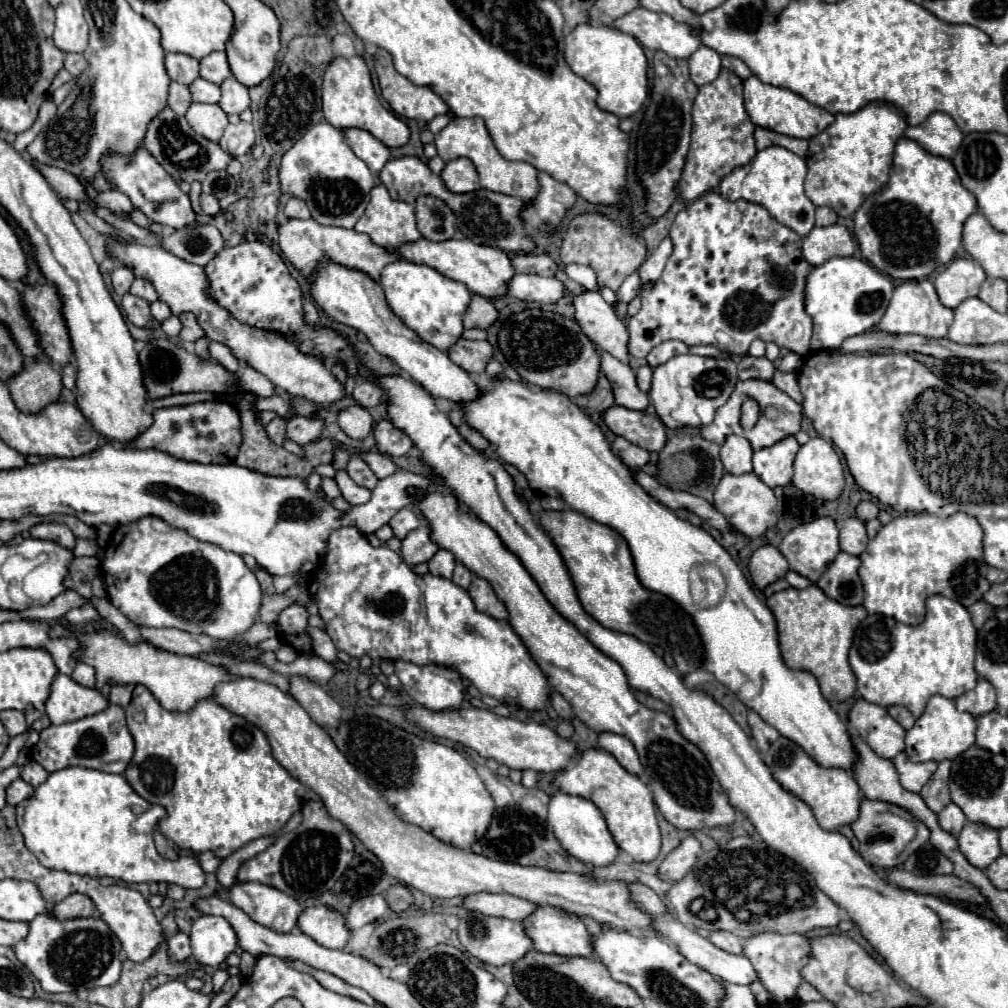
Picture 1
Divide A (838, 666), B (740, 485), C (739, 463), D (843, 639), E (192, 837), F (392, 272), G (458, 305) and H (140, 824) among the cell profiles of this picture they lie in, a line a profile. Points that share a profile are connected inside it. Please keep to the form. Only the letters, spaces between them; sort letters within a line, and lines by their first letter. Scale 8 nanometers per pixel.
A D
B
C
E
F G
H

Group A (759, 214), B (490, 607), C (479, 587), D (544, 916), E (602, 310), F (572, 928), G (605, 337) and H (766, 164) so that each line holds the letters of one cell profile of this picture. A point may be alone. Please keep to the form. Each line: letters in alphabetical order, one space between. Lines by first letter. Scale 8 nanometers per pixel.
A
B C
D F
E G
H

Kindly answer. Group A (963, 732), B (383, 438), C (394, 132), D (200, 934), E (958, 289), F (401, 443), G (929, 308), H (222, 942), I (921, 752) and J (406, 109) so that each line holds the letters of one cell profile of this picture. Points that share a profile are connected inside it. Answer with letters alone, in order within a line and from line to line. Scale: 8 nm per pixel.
A I
B F
C
D H
E
G
J

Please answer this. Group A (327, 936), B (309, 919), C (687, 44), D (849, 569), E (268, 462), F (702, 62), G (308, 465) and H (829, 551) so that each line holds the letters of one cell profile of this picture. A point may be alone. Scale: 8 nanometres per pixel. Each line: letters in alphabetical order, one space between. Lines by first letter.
A B
C
D
E G
F
H

